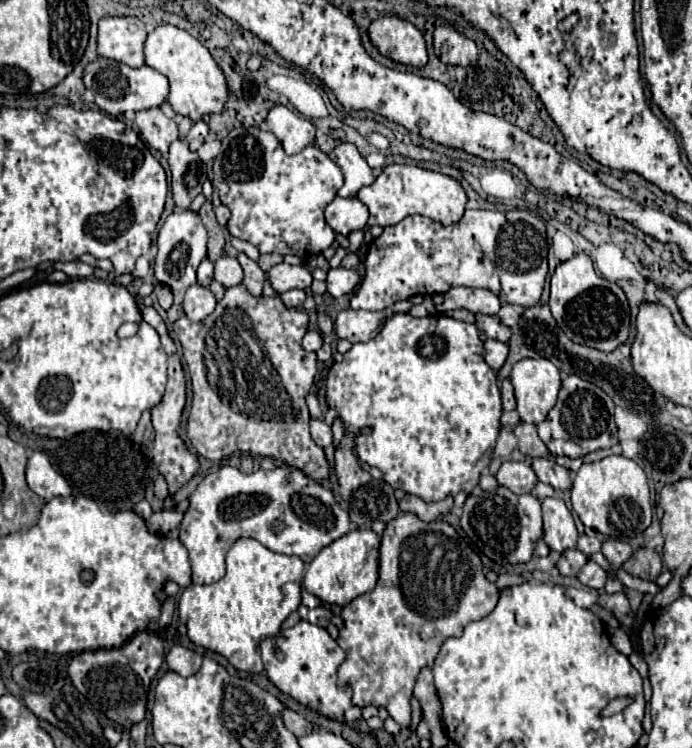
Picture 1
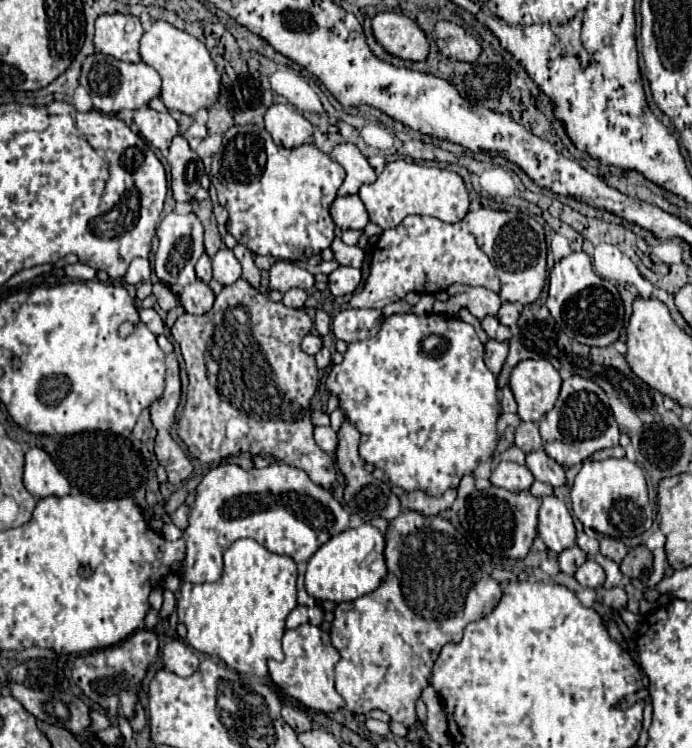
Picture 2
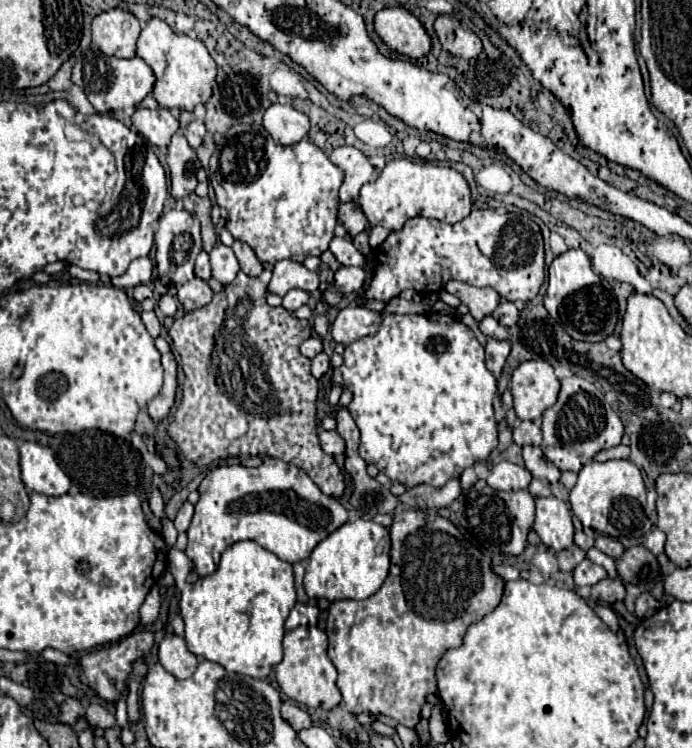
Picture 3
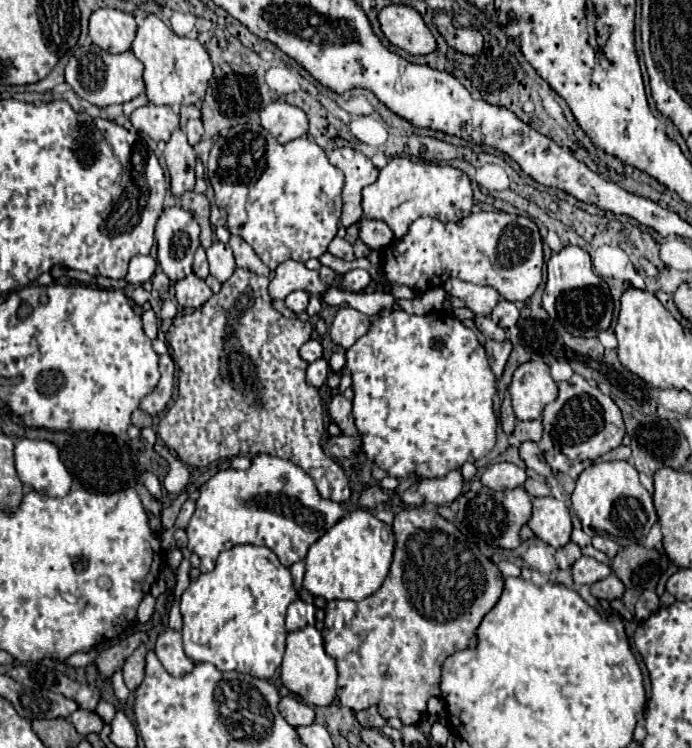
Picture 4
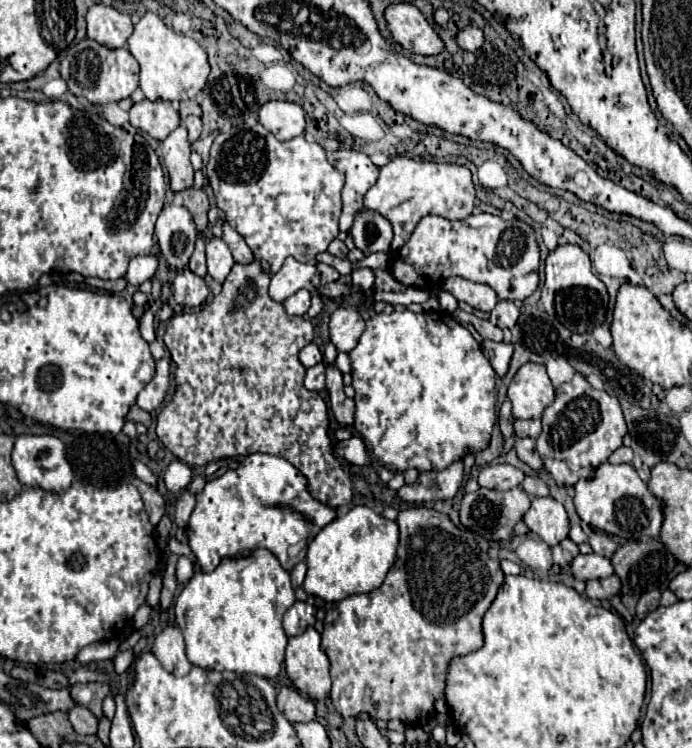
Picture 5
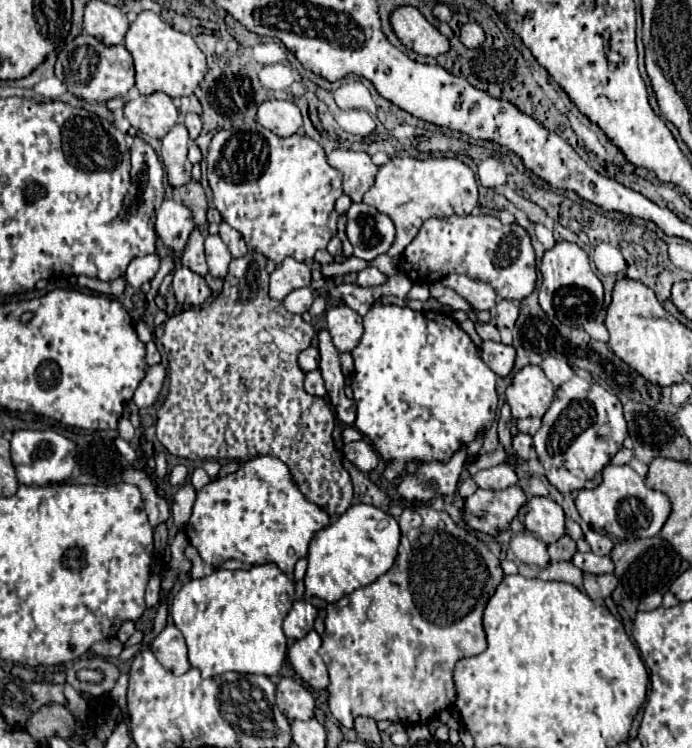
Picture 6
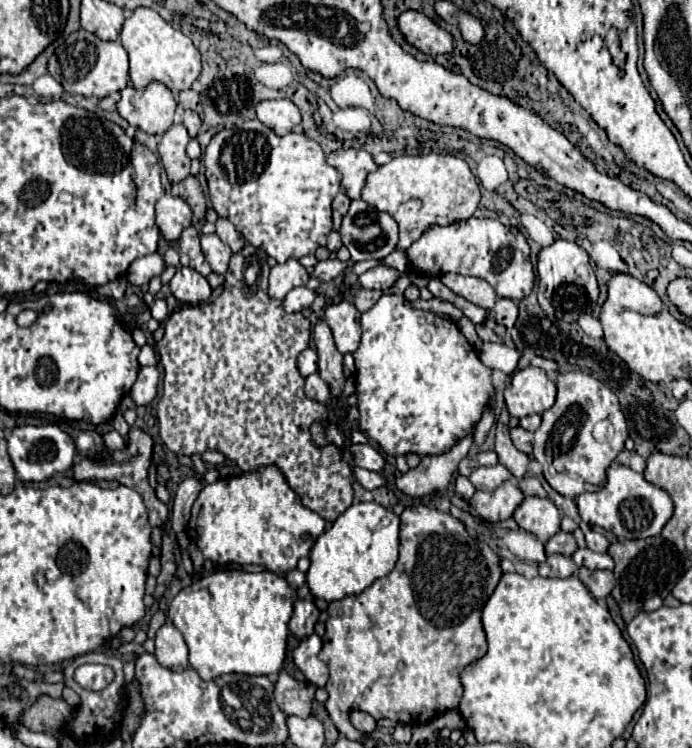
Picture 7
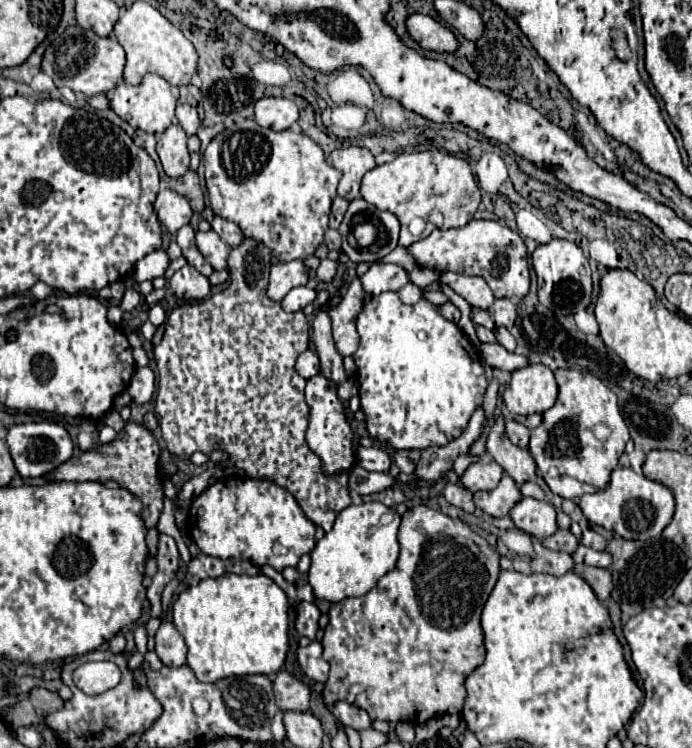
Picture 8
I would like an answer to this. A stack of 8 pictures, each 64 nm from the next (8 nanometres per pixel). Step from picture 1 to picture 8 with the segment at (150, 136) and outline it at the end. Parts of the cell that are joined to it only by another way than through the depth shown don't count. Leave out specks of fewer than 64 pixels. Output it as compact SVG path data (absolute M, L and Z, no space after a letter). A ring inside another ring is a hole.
M148 74L142 84L138 86L132 86L132 84L118 84L112 92L112 98L110 98L110 108L122 118L126 120L132 128L140 128L144 132L150 132L150 134L162 134L174 120L174 108L176 108L176 96L172 94L170 90L170 84L156 76L156 74Z

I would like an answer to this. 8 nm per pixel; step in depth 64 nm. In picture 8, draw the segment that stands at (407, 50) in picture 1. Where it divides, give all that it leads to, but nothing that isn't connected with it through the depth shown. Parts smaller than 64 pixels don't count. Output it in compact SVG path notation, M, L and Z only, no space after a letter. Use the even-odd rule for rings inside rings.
M410 14L406 18L406 30L410 38L418 42L424 50L456 52L458 48L456 36L426 14Z

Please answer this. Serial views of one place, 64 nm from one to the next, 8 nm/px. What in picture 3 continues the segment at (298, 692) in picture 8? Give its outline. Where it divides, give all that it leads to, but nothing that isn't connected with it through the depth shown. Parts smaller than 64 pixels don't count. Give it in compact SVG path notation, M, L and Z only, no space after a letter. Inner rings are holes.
M284 702L284 704L282 704L282 718L284 718L296 732L312 726L312 720L310 720L308 712L306 712L304 708L292 704L292 702Z

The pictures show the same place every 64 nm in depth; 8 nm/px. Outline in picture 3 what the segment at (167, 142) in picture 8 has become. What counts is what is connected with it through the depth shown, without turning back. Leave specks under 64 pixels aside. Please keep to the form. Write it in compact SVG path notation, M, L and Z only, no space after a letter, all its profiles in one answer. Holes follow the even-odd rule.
M176 132L172 136L172 142L168 146L166 154L166 164L170 168L170 192L176 200L186 198L188 194L194 192L198 180L196 180L196 170L200 168L200 160L196 156L196 150L190 148L182 132Z

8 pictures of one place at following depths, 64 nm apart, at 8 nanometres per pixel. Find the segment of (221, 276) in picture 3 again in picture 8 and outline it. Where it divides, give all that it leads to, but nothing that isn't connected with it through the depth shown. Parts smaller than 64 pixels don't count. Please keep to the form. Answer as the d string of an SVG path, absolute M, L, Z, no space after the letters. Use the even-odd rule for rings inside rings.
M196 232L196 244L202 256L210 262L214 270L224 270L230 254L230 246L216 232Z

